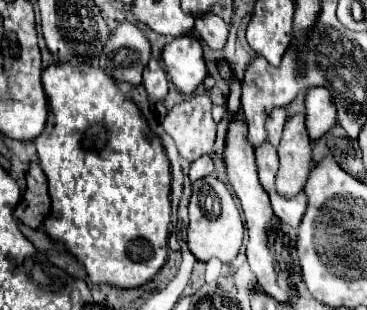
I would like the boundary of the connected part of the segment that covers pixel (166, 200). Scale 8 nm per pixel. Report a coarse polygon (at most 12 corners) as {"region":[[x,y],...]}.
{"region":[[102,68],[42,72],[44,220],[90,282],[166,262],[170,162]]}

